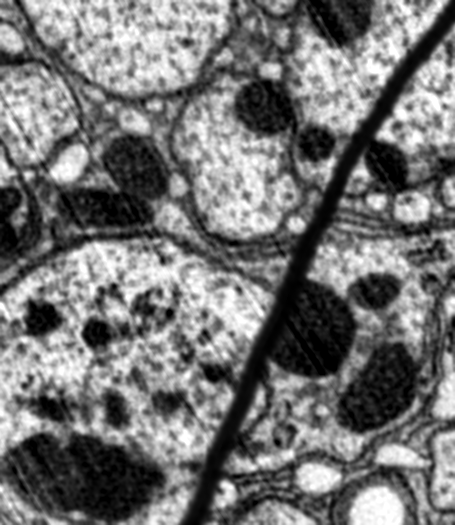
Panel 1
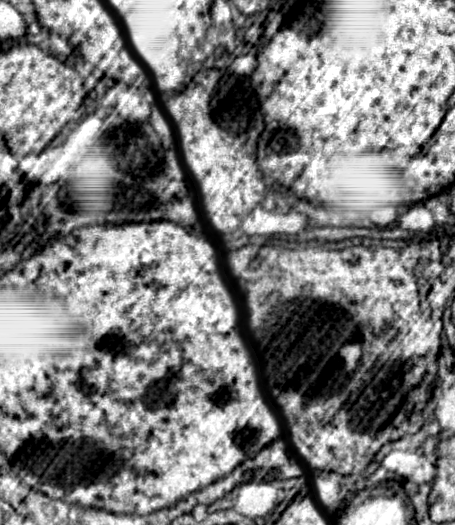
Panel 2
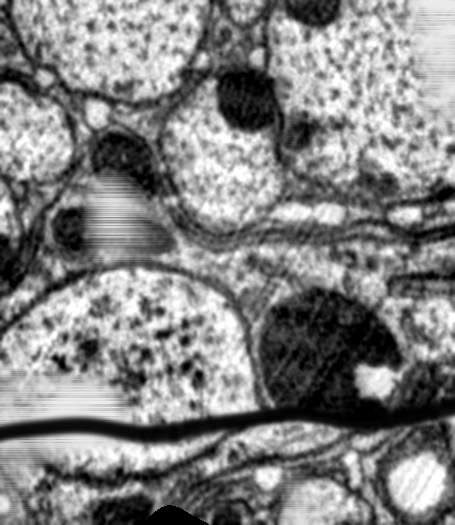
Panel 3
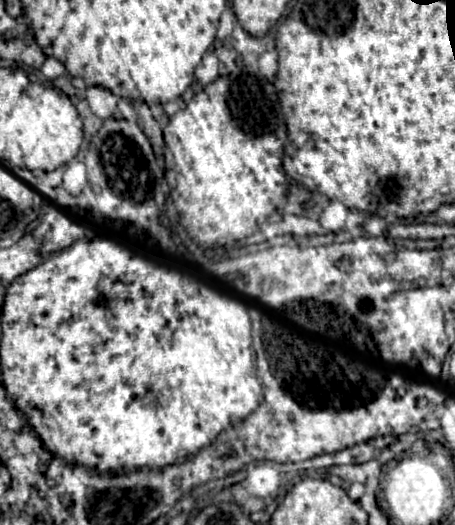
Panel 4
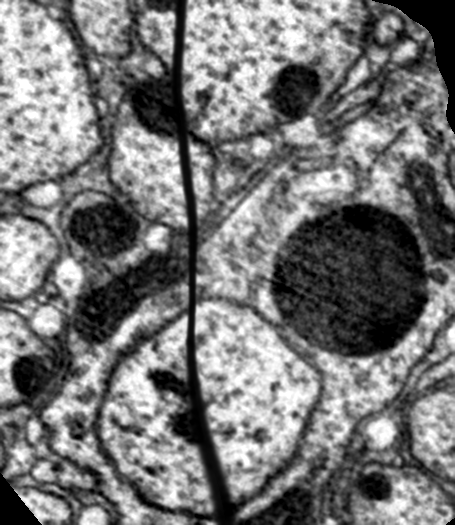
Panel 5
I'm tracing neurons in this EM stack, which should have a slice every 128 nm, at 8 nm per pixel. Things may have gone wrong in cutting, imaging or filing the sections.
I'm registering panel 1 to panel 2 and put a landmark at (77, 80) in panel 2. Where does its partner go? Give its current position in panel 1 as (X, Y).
(74, 94)

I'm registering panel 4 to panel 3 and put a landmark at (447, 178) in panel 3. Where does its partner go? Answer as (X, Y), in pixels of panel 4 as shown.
(443, 193)

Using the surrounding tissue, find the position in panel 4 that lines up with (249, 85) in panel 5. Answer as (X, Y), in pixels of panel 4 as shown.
(360, 157)

